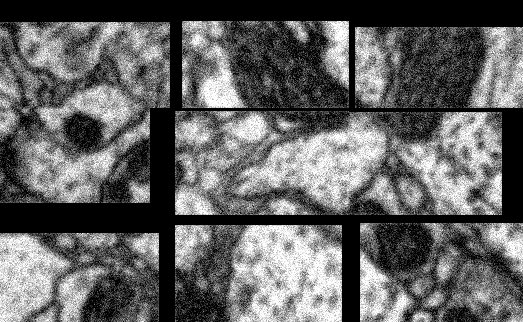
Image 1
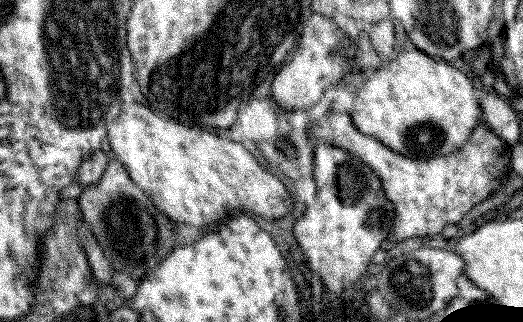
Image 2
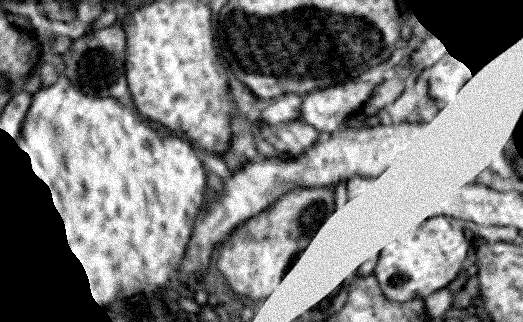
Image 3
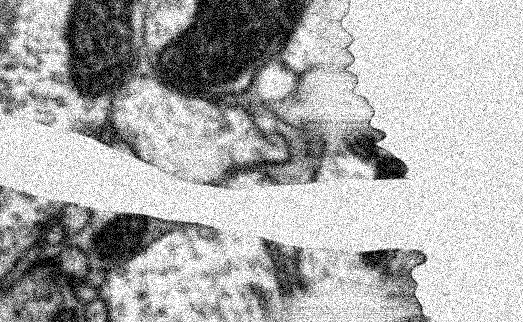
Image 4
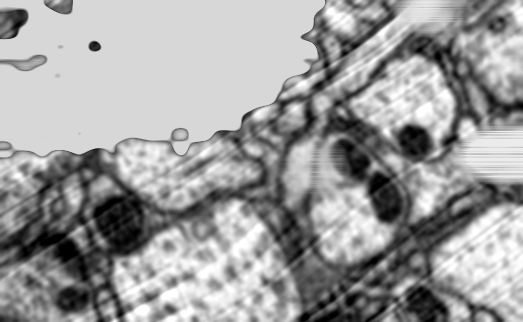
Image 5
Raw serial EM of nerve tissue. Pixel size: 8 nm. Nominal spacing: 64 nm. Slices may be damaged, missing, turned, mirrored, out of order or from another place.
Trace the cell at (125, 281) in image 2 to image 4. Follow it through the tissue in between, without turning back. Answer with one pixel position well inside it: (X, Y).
(97, 277)

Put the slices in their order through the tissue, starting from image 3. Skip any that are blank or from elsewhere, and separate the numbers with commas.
3, 5, 4, 1, 2

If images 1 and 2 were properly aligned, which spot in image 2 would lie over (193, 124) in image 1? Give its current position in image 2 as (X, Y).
(323, 111)

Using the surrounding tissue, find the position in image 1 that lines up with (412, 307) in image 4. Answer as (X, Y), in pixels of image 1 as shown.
(97, 275)

